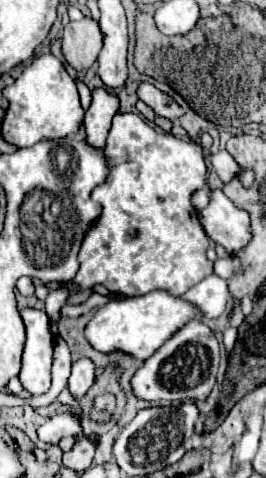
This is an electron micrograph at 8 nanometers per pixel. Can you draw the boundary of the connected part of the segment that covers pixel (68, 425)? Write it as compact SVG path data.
M64 412L62 415L58 415L58 417L50 417L38 429L38 437L44 443L50 443L50 445L58 443L66 435L74 436L77 441L84 437L81 423L69 412Z

